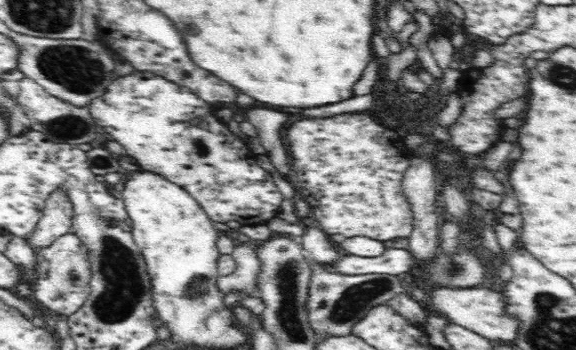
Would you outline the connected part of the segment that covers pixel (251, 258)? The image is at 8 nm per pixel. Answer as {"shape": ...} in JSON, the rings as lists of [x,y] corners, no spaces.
{"shape":[[[245,243],[235,245],[230,254],[236,261],[235,272],[217,278],[217,287],[223,294],[229,291],[241,291],[253,295],[256,291],[256,278],[260,271],[260,262],[254,251]]]}

